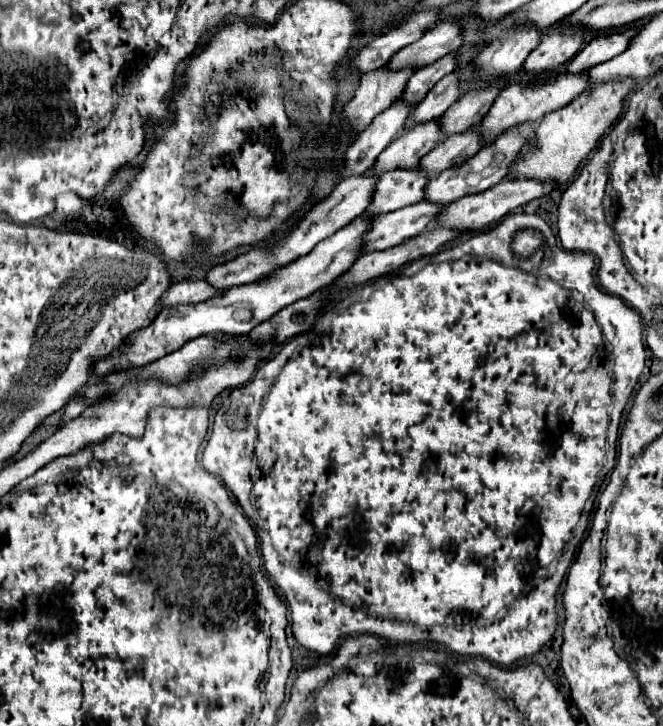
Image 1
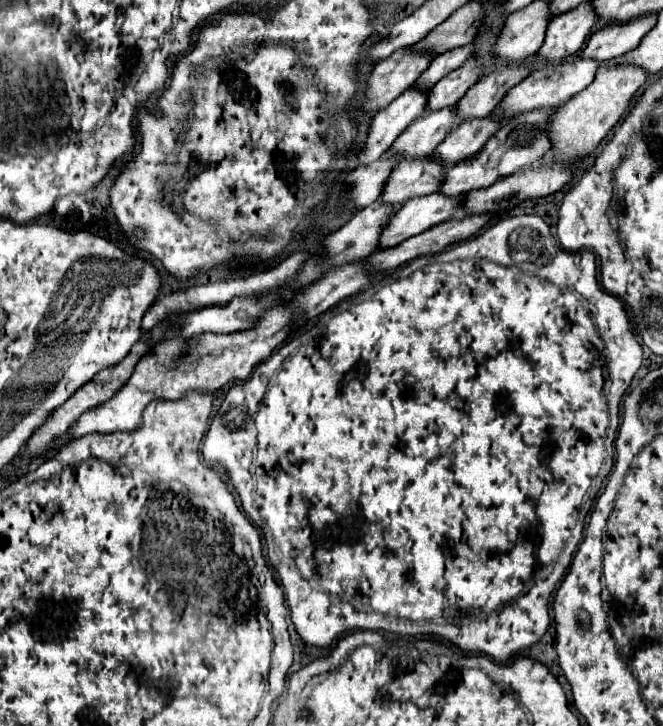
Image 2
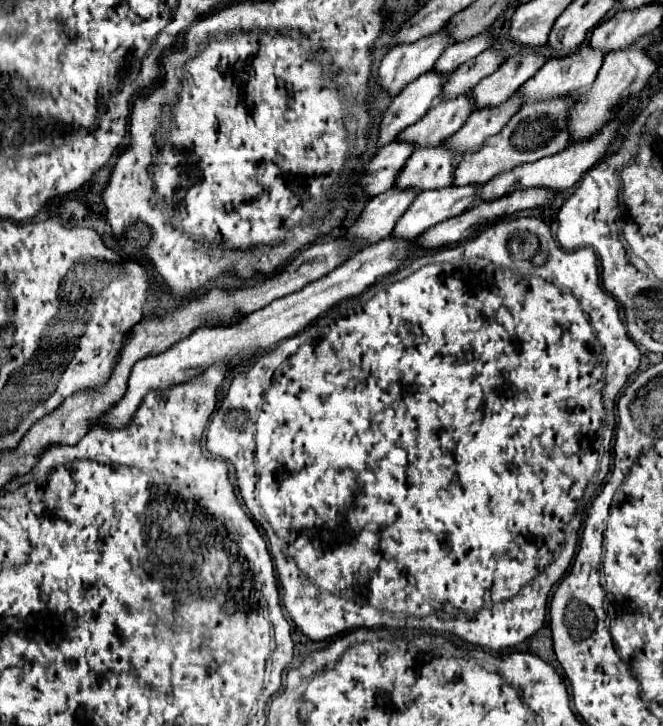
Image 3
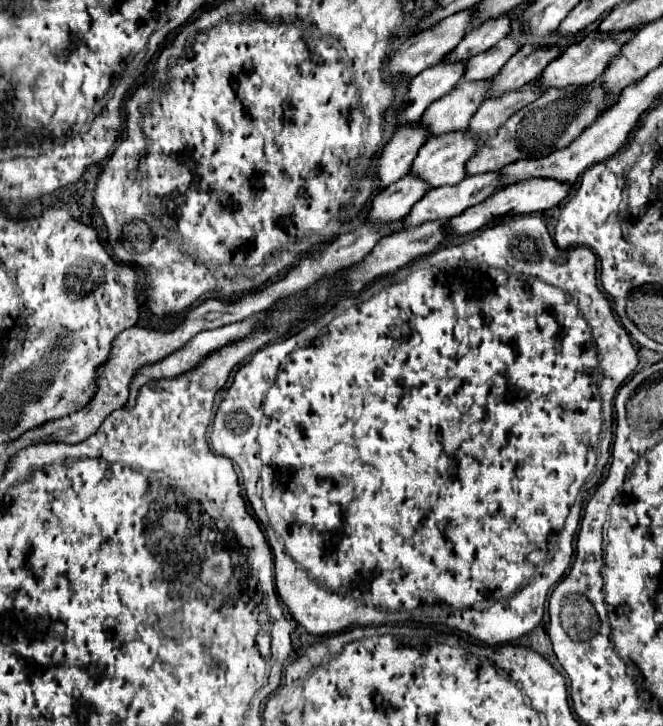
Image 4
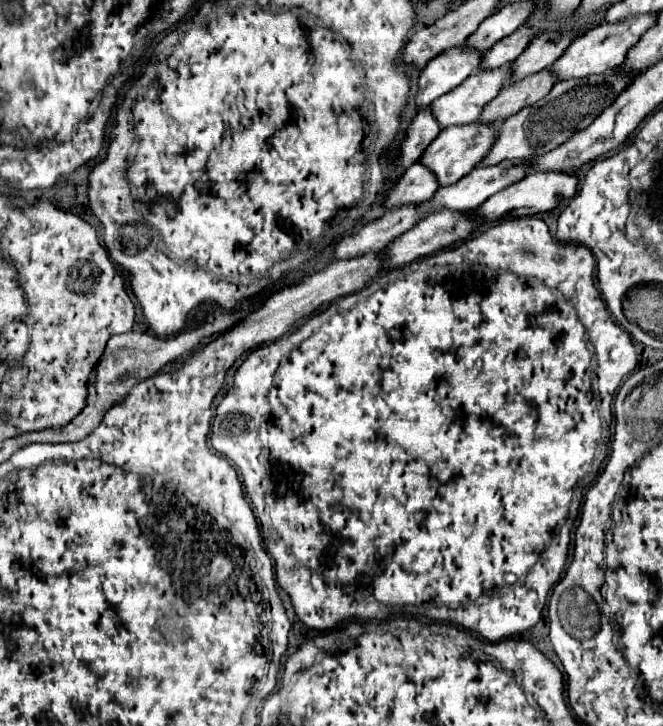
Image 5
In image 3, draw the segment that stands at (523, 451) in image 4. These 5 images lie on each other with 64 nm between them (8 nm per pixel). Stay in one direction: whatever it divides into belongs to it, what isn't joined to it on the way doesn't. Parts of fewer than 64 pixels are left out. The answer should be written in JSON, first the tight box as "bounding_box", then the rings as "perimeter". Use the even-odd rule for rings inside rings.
{"bounding_box":[206,216,640,652],"perimeter":[[[534,216],[500,220],[463,242],[465,246],[459,243],[430,254],[436,256],[434,262],[420,266],[416,272],[412,272],[410,264],[388,276],[386,284],[376,284],[358,298],[342,300],[306,330],[286,338],[284,344],[278,342],[268,354],[260,354],[246,370],[234,376],[218,414],[210,422],[206,448],[210,456],[226,458],[234,464],[246,508],[262,529],[264,526],[270,530],[272,526],[278,540],[272,542],[274,537],[270,532],[265,536],[276,566],[282,602],[294,624],[310,640],[330,640],[358,626],[406,626],[454,632],[486,650],[502,652],[518,646],[544,626],[548,594],[562,580],[576,552],[578,526],[568,524],[588,480],[598,468],[604,442],[609,445],[613,438],[610,432],[615,426],[616,398],[628,376],[638,370],[640,350],[620,320],[616,300],[598,284],[598,266],[592,248],[562,252],[550,236],[550,228]],[[596,336],[600,340],[600,360],[596,360]],[[596,364],[600,364],[600,400],[596,400]]]}

